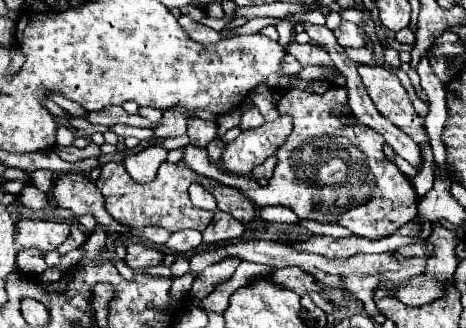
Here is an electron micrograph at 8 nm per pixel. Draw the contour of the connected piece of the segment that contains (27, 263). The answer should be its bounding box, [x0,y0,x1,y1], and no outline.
[17,248,47,276]

